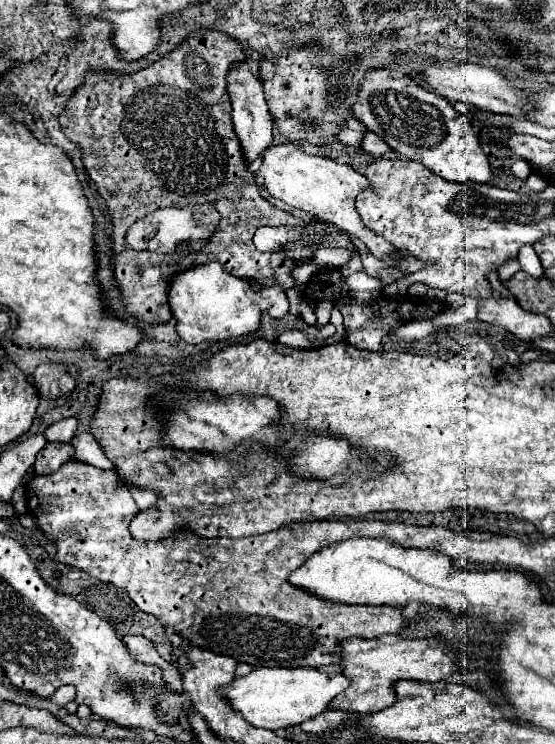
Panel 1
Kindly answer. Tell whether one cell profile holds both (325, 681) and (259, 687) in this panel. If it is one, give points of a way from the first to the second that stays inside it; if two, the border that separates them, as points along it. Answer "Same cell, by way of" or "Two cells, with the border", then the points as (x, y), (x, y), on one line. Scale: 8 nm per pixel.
Same cell, by way of (290, 695)

